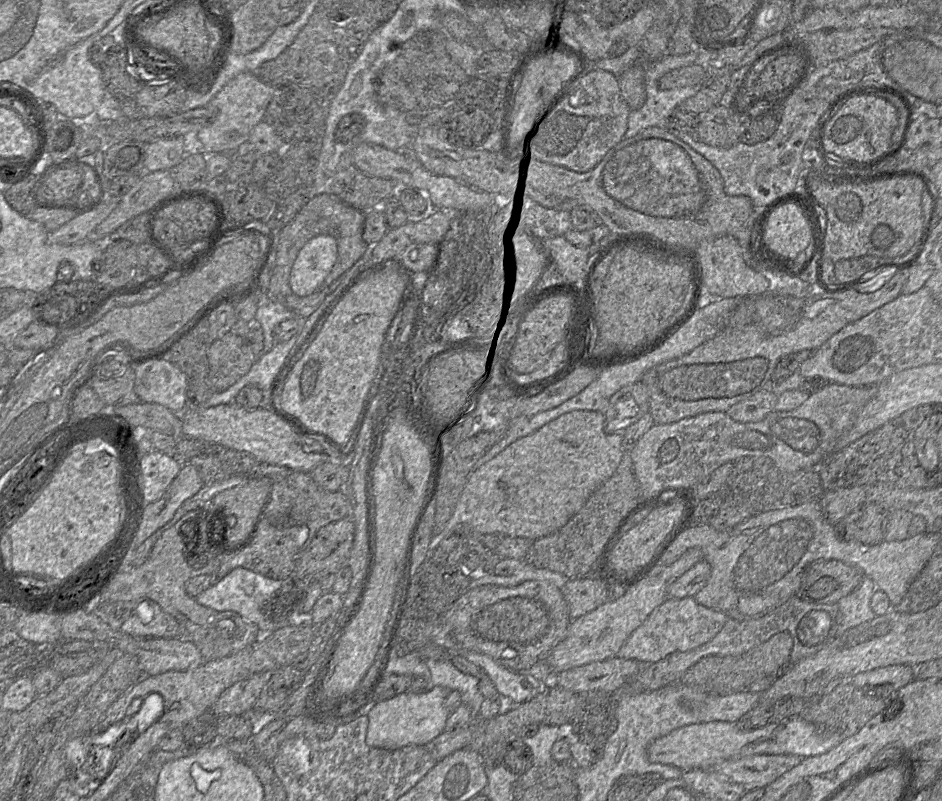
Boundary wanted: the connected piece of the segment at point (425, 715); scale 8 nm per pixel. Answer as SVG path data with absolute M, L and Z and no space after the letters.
M433 686L423 693L404 692L377 703L368 713L366 744L374 748L396 750L409 745L426 746L444 730L449 712L444 701L449 690Z

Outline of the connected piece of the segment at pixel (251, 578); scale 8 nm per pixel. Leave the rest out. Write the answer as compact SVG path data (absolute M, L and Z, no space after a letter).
M238 567L229 572L218 583L200 593L195 600L202 606L215 611L231 611L239 614L244 620L255 624L262 634L271 634L278 630L264 613L264 604L282 586L282 580L273 579L246 568Z

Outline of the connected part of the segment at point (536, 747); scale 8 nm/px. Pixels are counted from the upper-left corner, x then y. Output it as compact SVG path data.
M539 724L537 732L531 737L519 739L532 753L532 765L546 766L553 762L551 748L556 740L564 736L564 728L554 725Z

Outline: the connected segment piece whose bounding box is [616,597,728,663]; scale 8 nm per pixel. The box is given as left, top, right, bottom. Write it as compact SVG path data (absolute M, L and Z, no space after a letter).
M668 597L627 638L617 657L640 663L656 663L675 652L694 650L711 641L723 628L728 616L699 604L694 597Z

